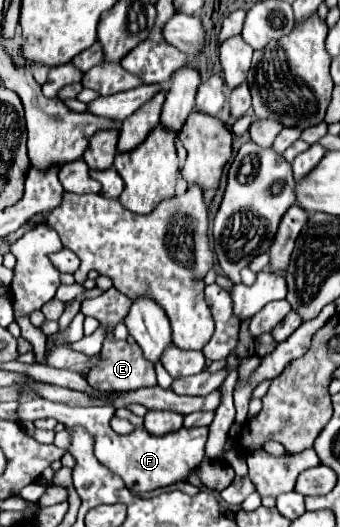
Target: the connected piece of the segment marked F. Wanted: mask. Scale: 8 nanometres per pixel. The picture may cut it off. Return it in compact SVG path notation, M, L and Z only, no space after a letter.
M34 398L31 401L22 402L18 406L18 420L20 422L34 422L38 418L50 418L50 416L56 418L58 422L65 425L65 429L55 434L53 443L66 451L70 447L68 430L75 424L84 424L84 428L94 436L96 444L100 444L100 448L94 448L96 458L104 466L108 466L114 474L118 474L130 490L136 490L136 492L156 490L156 488L172 486L180 480L186 480L188 474L202 462L204 444L208 438L206 426L180 428L180 430L176 430L172 434L164 434L164 436L152 436L150 432L146 432L146 428L136 428L132 434L120 436L110 428L110 420L115 411L116 409L112 406L86 408L62 406L56 402L46 402L44 398Z

